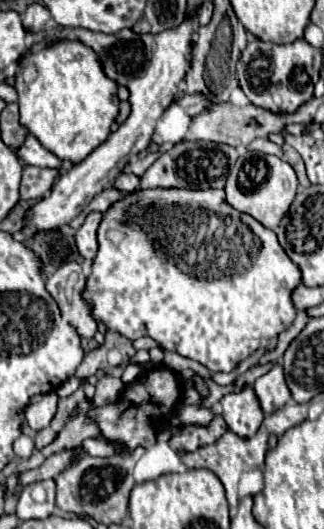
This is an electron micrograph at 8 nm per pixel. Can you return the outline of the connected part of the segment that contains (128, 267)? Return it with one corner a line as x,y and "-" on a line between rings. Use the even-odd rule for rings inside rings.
224,189
134,191
104,213
98,227
98,245
92,275
88,277
84,291
86,299
92,299
94,303
94,317
110,331
118,331
130,341
152,337
164,351
168,349
198,361
210,371
230,373
258,349
274,351
278,335
292,325
298,313
292,301
294,289
302,283
298,265
282,251
274,231
262,227
256,219
250,219
250,215
234,211
226,203
-
172,207
184,209
174,217
-
188,207
196,207
196,211
202,209
210,217
216,215
224,219
224,231
200,235
198,243
192,245
192,251
186,249
186,225
204,225
206,215
186,213

